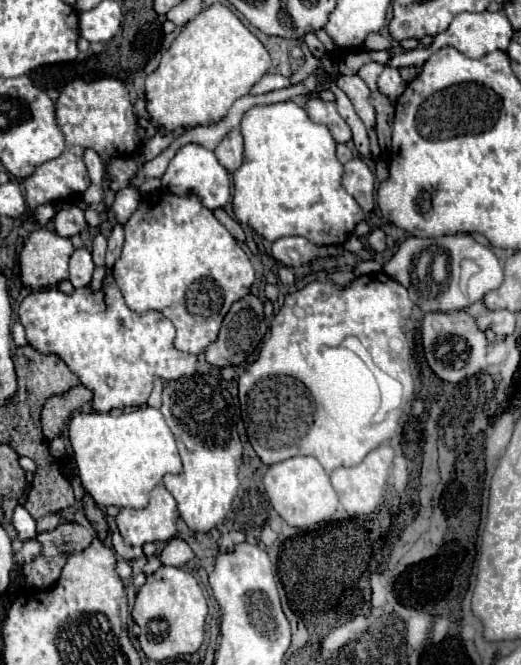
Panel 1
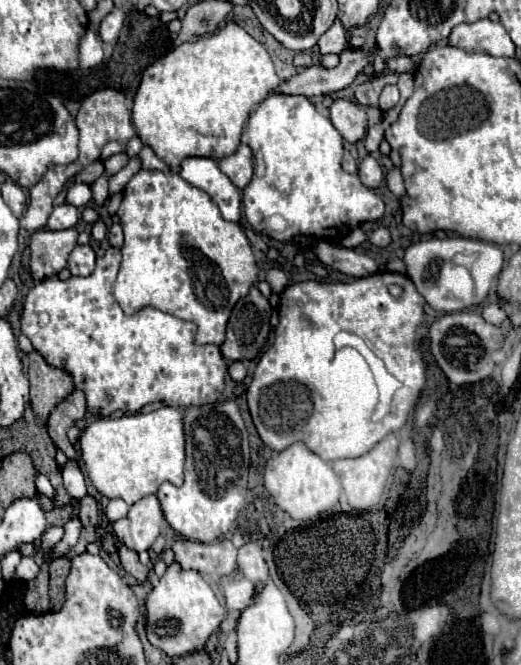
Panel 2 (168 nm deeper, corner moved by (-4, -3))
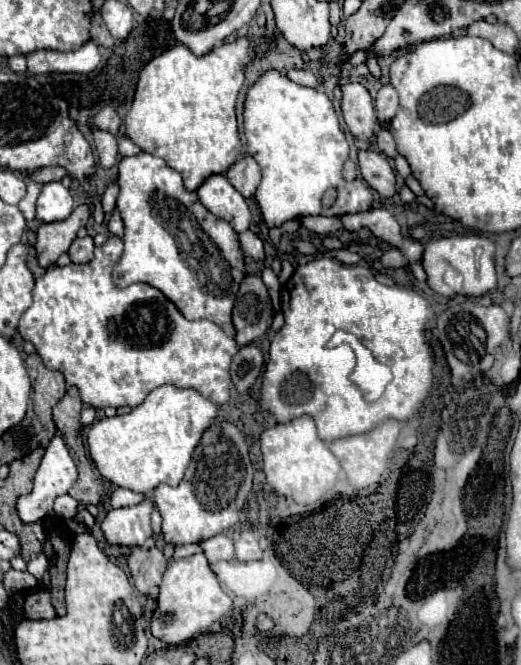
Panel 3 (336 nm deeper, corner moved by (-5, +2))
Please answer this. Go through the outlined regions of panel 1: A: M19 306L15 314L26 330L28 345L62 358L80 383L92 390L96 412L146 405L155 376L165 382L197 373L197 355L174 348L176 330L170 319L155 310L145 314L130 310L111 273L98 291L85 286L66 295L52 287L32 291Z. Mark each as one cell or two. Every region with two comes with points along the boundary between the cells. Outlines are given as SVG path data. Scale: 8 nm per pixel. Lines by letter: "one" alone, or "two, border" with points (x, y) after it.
A: one

